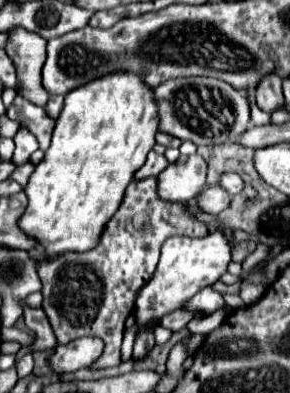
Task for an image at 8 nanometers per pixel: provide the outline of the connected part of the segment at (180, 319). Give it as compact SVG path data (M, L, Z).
M177 309L175 313L169 313L167 317L163 317L163 321L161 321L161 325L165 327L165 329L169 329L169 331L181 331L191 319L193 319L193 315L195 313L191 313L191 311L183 311L183 309Z

